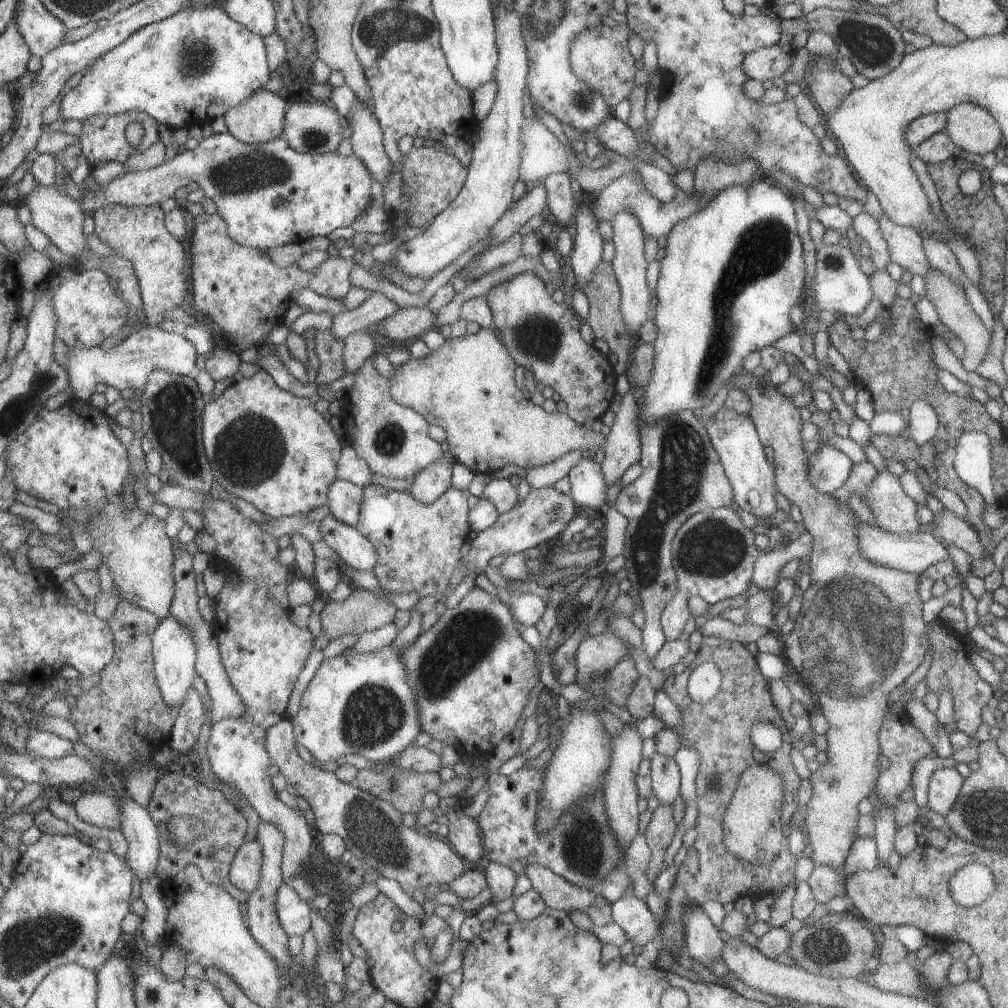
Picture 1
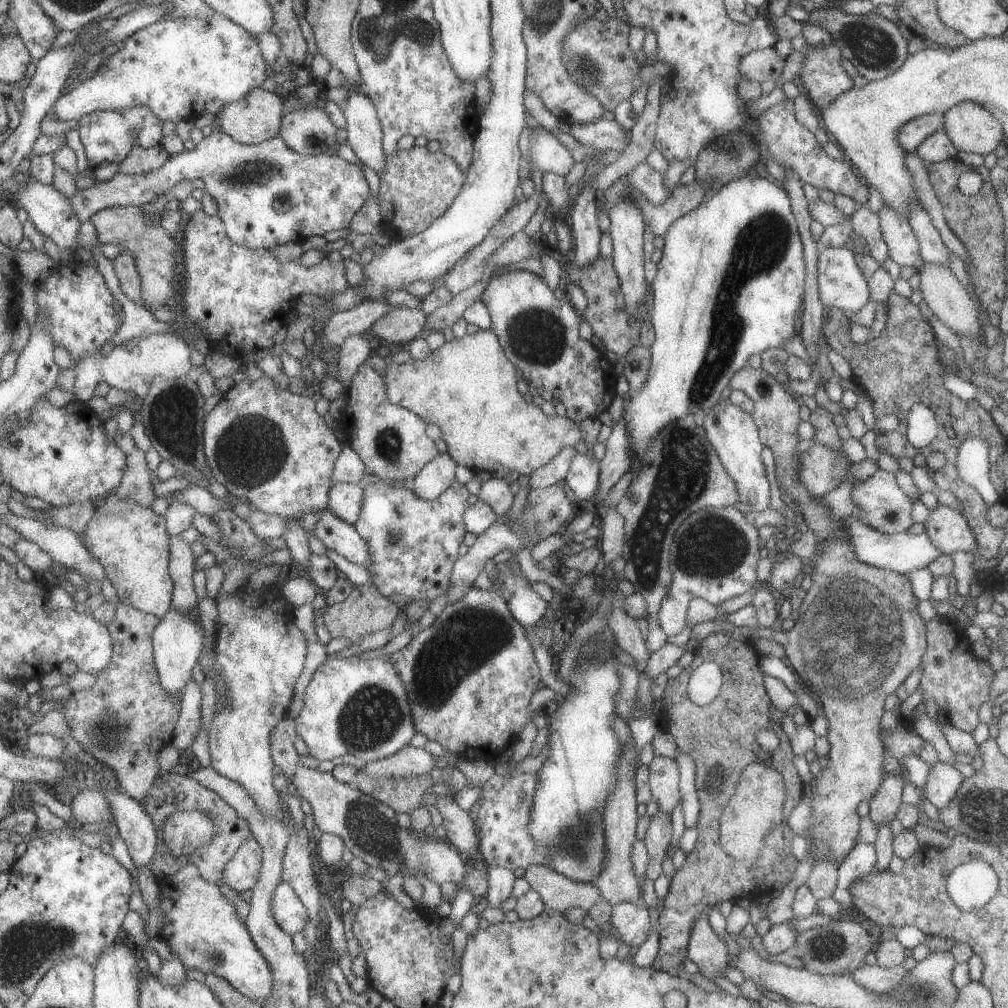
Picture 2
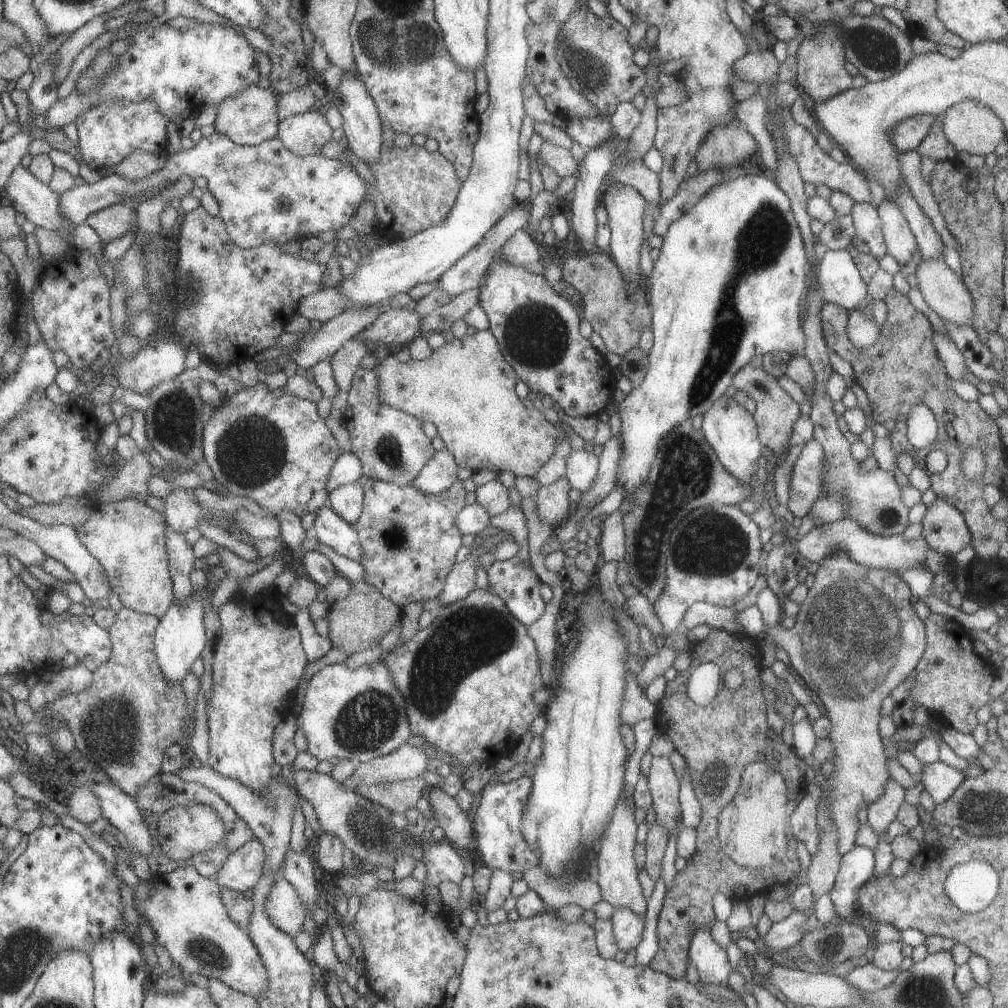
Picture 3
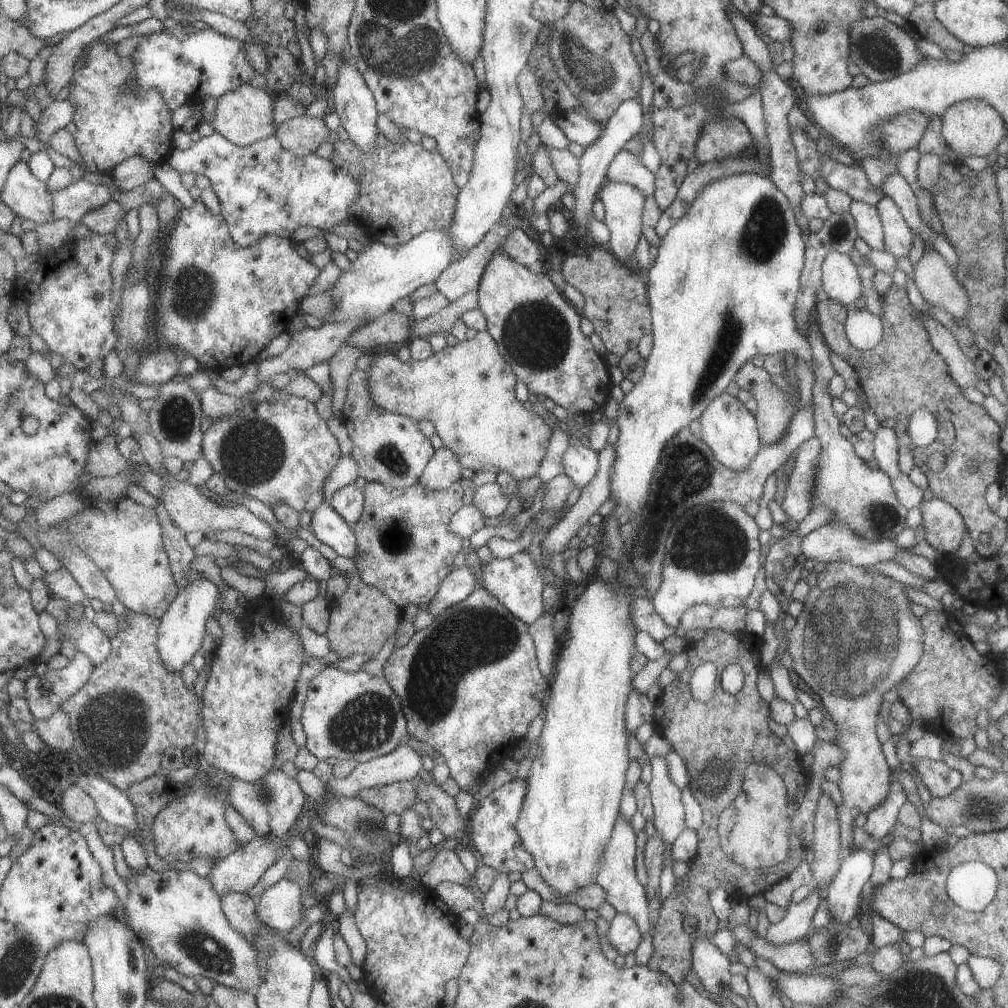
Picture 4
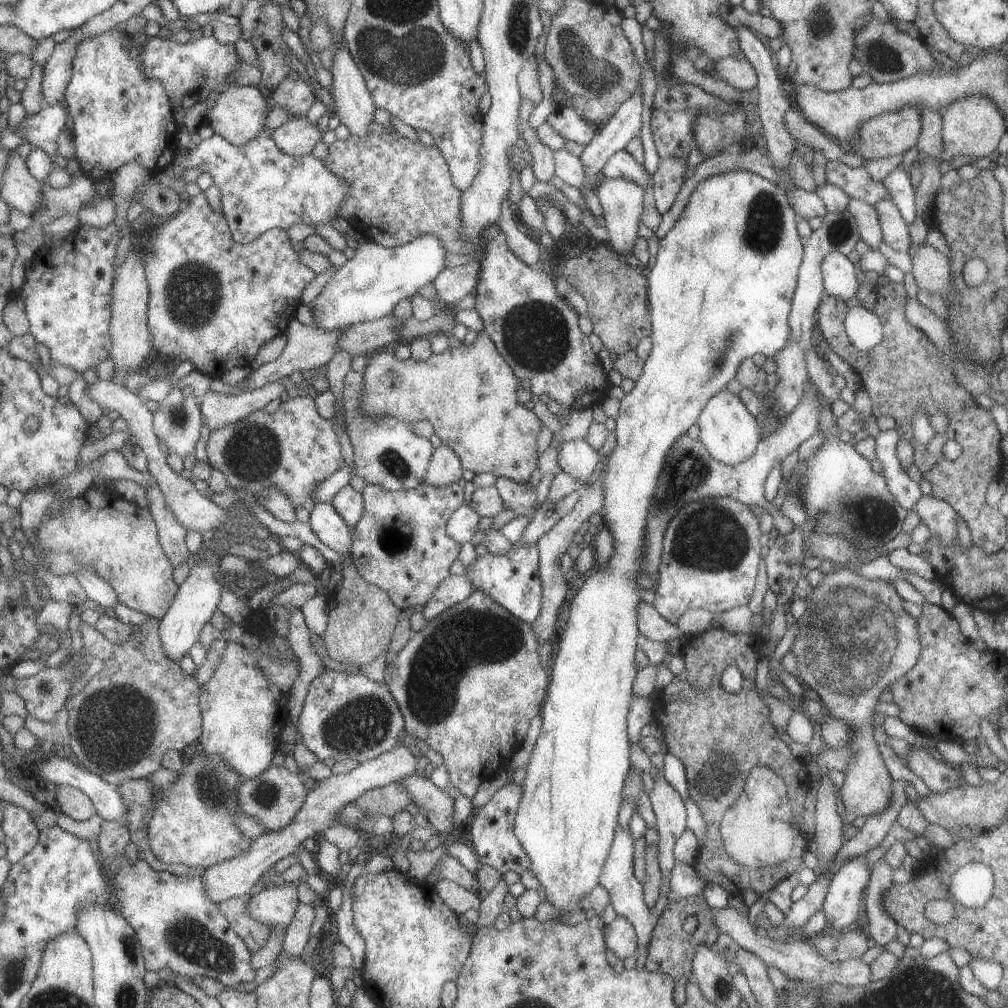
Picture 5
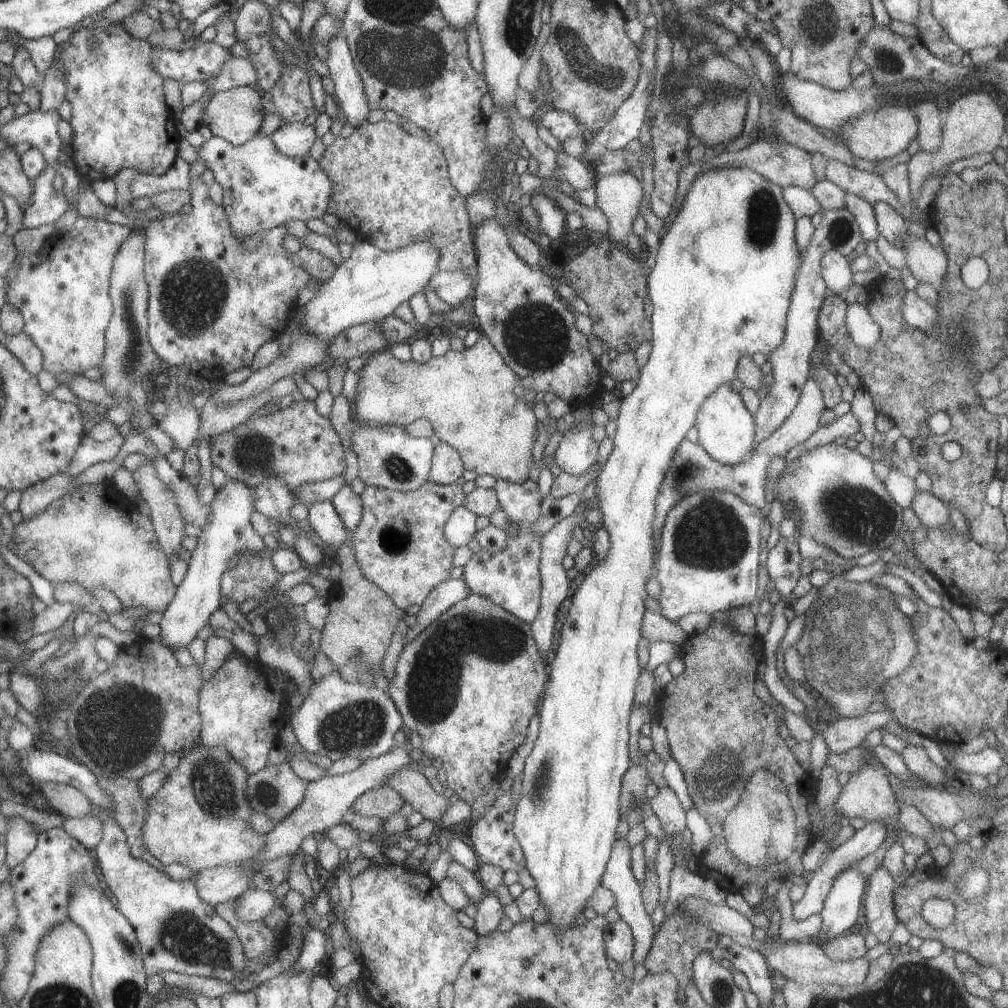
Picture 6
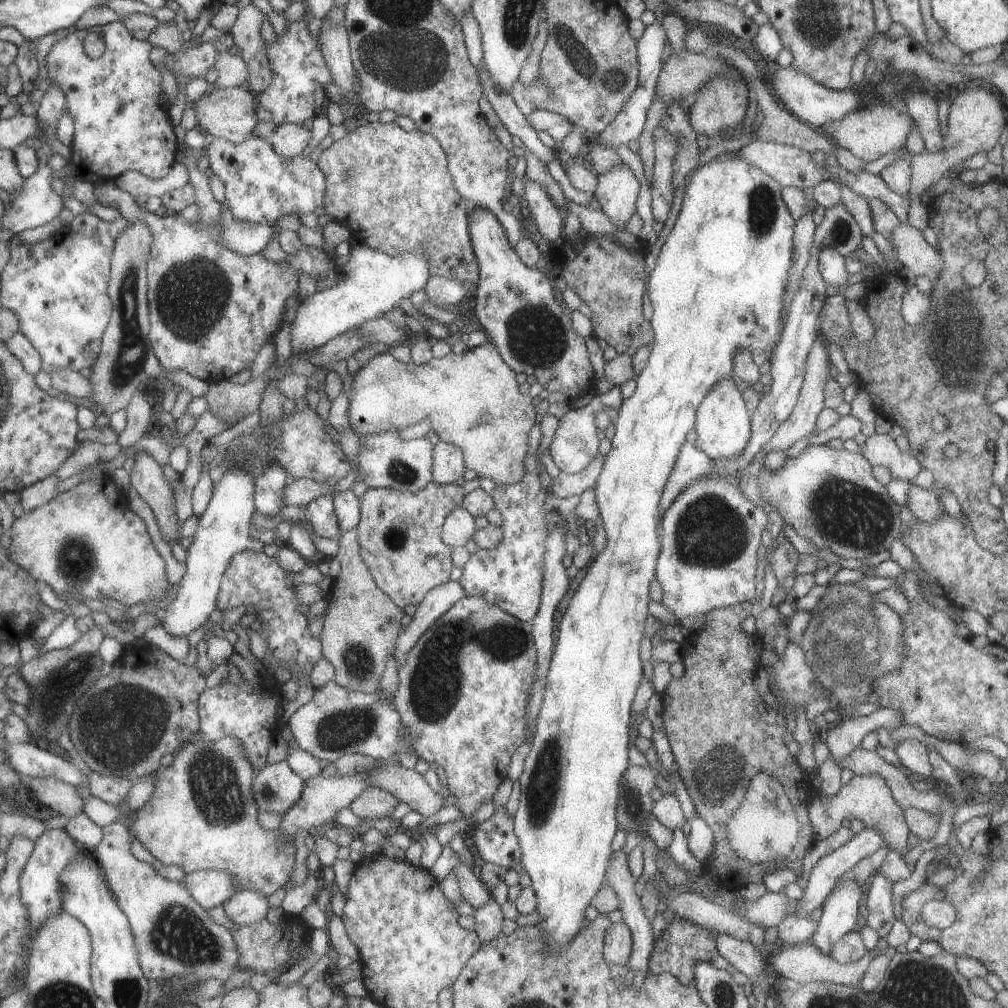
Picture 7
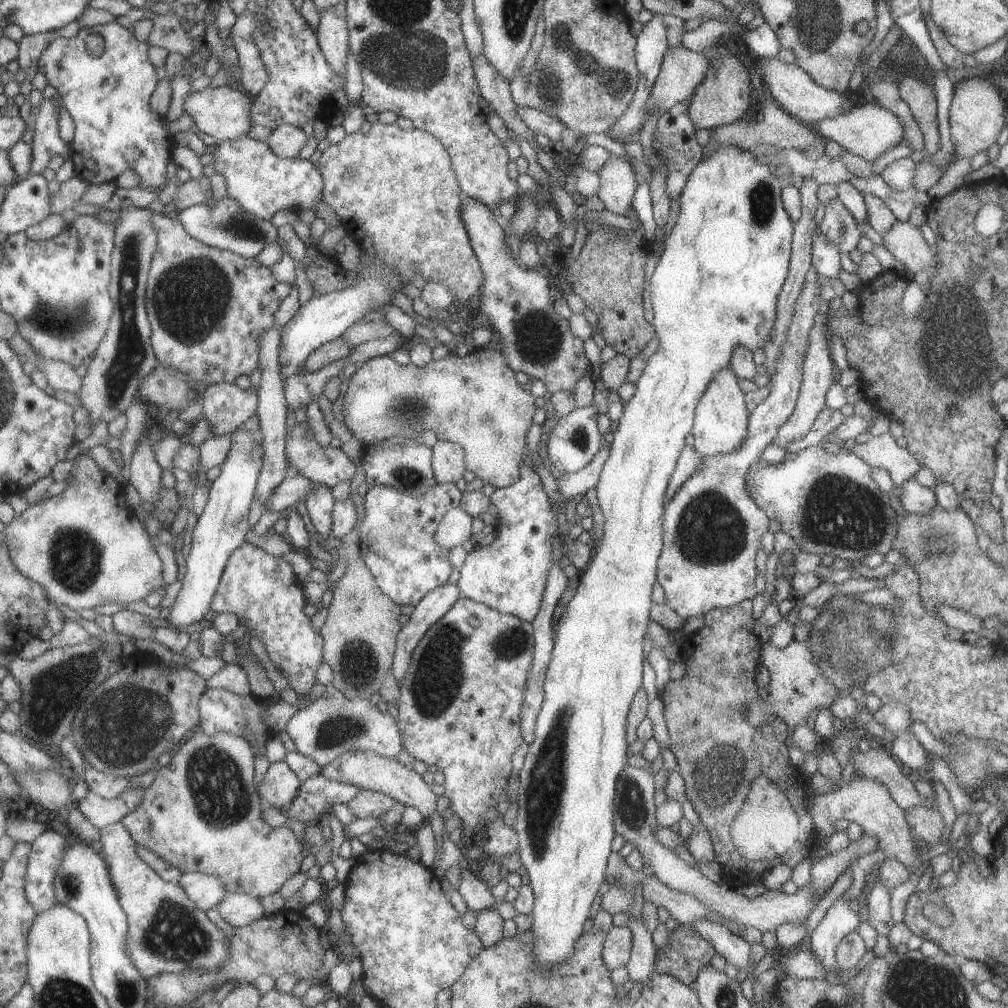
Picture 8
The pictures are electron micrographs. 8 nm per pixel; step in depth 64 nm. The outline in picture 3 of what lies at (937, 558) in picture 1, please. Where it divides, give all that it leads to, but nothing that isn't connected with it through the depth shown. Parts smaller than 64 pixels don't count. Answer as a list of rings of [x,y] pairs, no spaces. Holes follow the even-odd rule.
[[[847,517],[830,524],[814,527],[808,534],[799,536],[795,542],[797,554],[802,556],[805,561],[812,563],[822,561],[826,556],[838,549],[843,549],[853,562],[864,567],[875,567],[876,569],[885,569],[894,573],[923,567],[927,555],[931,551],[922,534],[910,540],[906,540],[902,535],[881,536],[860,527]]]

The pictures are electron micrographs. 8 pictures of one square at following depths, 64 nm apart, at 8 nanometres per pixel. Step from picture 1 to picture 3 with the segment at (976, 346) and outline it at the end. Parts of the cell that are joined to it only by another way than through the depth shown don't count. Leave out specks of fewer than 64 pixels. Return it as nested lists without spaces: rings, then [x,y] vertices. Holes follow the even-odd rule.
[[[942,258],[922,261],[917,267],[917,290],[924,297],[924,301],[944,323],[954,324],[958,327],[972,327],[974,304],[965,283],[953,270],[945,264]]]

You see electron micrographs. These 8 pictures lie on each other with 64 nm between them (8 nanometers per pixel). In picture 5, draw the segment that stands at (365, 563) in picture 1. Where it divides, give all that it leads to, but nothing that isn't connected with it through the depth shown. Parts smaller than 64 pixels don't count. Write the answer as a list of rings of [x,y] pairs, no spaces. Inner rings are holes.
[[[318,502],[316,506],[310,508],[310,511],[309,524],[319,538],[333,550],[350,555],[355,544],[354,530],[333,504]]]

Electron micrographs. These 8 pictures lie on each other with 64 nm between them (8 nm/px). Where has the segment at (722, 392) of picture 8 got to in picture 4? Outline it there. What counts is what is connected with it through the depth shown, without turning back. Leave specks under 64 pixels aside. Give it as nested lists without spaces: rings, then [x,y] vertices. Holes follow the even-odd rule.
[[[726,391],[717,397],[700,416],[701,440],[711,449],[714,459],[733,472],[746,469],[758,455],[762,444],[759,440],[754,416]]]

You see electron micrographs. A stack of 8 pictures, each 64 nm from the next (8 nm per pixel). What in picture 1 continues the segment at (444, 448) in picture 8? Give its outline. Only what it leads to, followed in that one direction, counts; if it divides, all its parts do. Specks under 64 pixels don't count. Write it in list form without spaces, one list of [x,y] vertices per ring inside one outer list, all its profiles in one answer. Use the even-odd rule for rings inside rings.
[[[447,458],[436,460],[416,476],[411,493],[426,504],[436,502],[453,487],[454,465]]]

